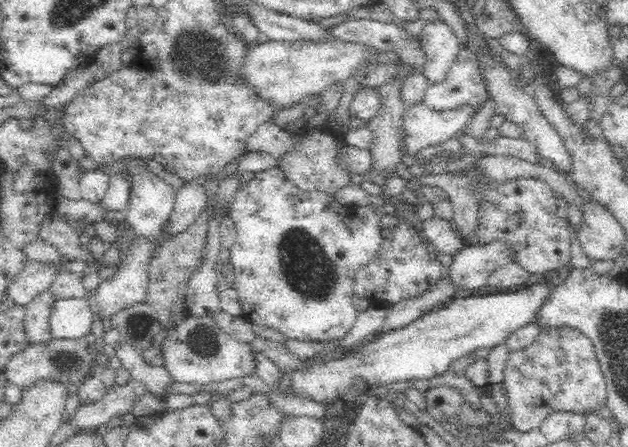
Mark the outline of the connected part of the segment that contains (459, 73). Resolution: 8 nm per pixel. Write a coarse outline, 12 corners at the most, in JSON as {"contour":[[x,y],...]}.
{"contour":[[461,48],[420,103],[433,110],[487,100],[479,64]]}

